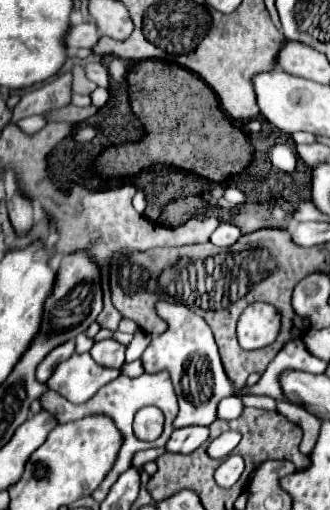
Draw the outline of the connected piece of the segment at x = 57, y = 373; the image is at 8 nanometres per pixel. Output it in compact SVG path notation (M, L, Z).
M73 353L67 361L59 363L47 381L49 389L65 395L73 403L85 403L103 385L111 383L121 375L121 369L109 369L93 363L89 353Z

